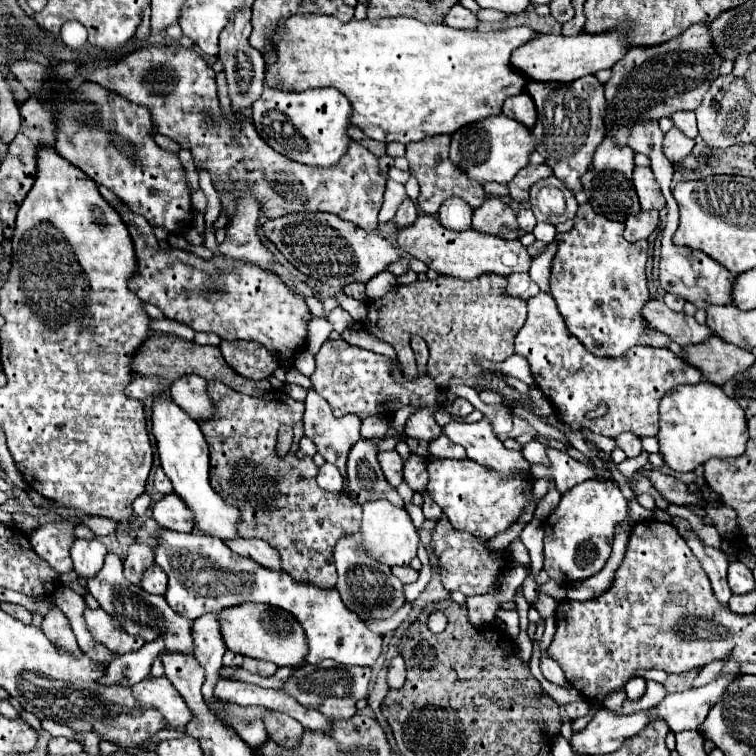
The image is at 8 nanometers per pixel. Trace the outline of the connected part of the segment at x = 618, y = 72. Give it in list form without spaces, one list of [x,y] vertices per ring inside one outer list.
[[[710,23],[690,25],[680,37],[656,47],[632,47],[614,67],[612,77],[604,85],[608,99],[606,135],[618,145],[626,145],[630,129],[636,123],[658,121],[662,115],[670,117],[676,111],[694,111],[712,81],[720,75],[722,57],[712,49],[708,33]]]

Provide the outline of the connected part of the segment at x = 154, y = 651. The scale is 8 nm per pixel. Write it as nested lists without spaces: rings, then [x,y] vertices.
[[[152,641],[134,653],[116,657],[106,667],[104,677],[100,677],[100,683],[104,683],[104,685],[136,685],[136,681],[144,681],[144,677],[150,675],[152,663],[160,657],[162,651],[164,651],[164,641]]]

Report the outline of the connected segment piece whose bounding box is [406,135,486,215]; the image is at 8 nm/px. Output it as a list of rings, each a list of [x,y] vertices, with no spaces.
[[[434,135],[428,139],[422,139],[418,143],[408,143],[406,145],[406,159],[410,163],[410,175],[414,175],[420,183],[420,197],[418,197],[418,205],[424,213],[434,215],[438,213],[438,207],[442,205],[442,201],[446,201],[448,197],[460,197],[464,199],[472,209],[478,209],[484,199],[486,193],[482,189],[482,185],[474,179],[470,179],[466,173],[462,173],[448,157],[448,147],[450,147],[450,135]]]

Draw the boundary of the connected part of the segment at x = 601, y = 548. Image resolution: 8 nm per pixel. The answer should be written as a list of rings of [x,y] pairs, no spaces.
[[[584,481],[562,495],[554,513],[544,521],[544,571],[560,583],[596,575],[610,557],[614,525],[628,519],[626,499],[616,481]]]

